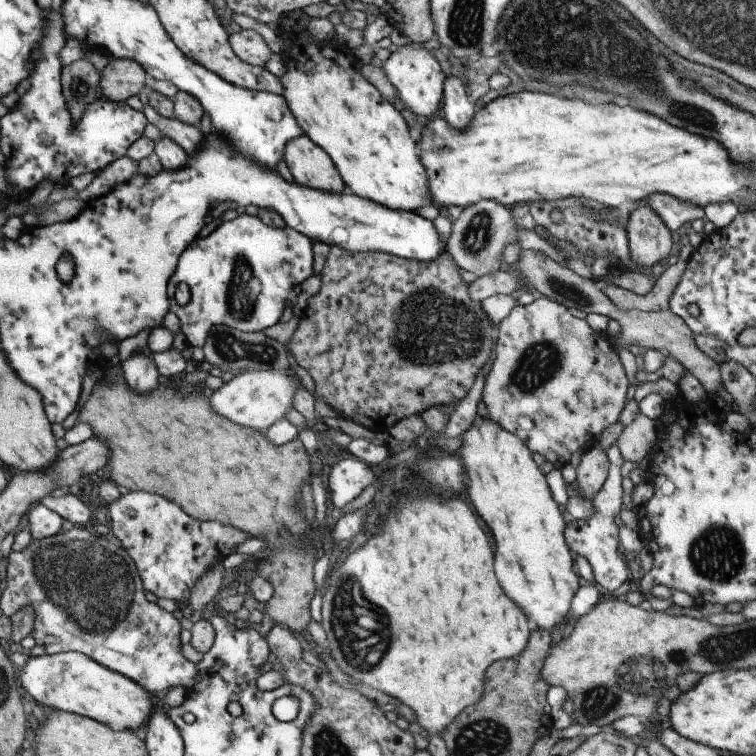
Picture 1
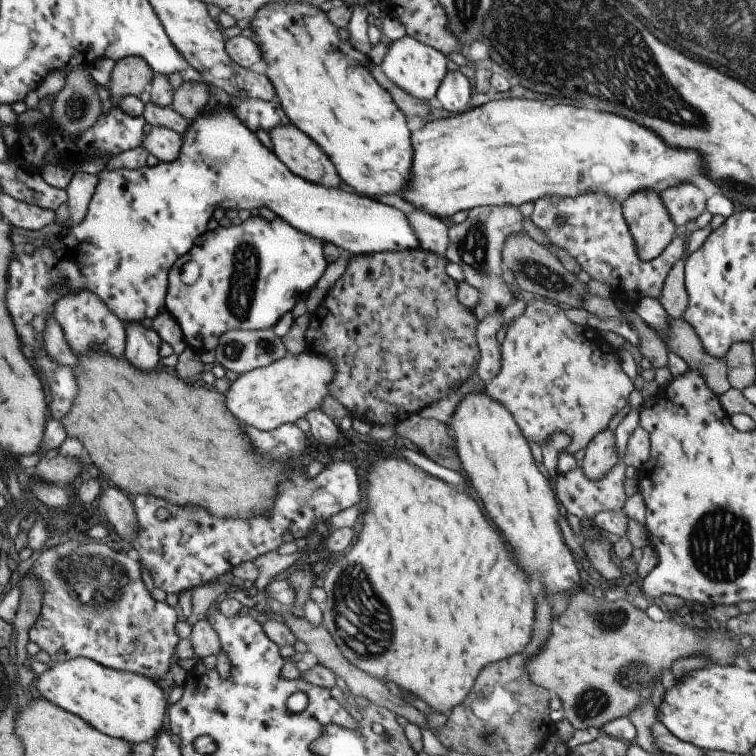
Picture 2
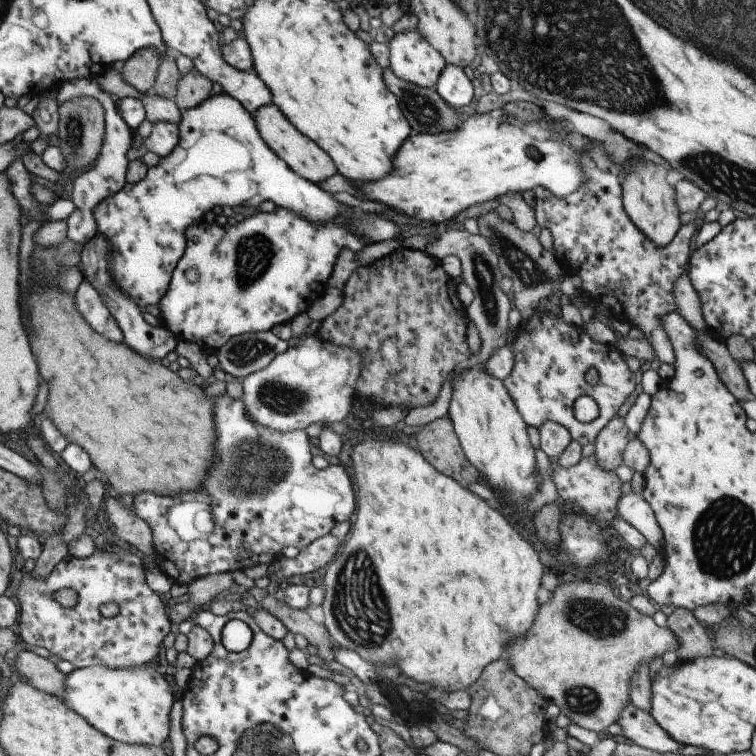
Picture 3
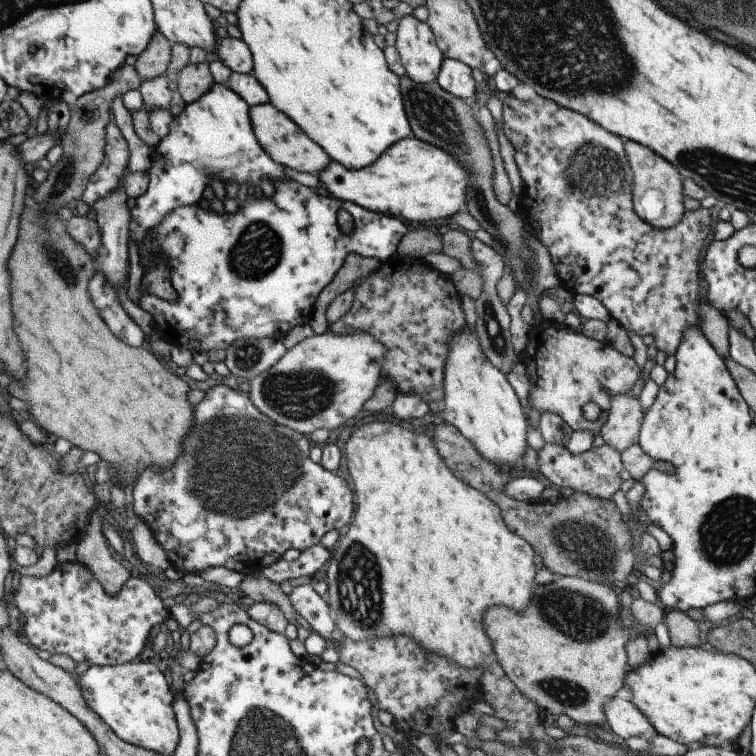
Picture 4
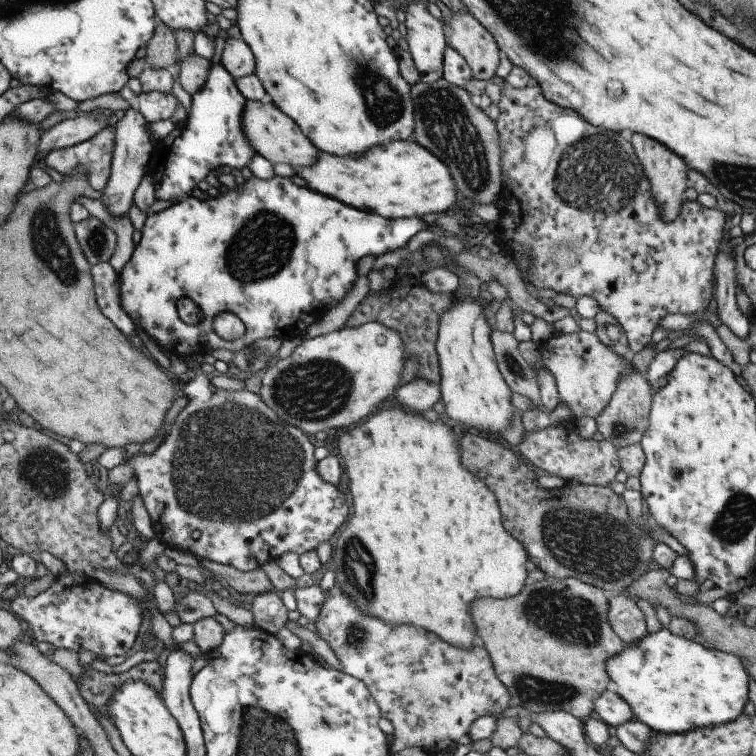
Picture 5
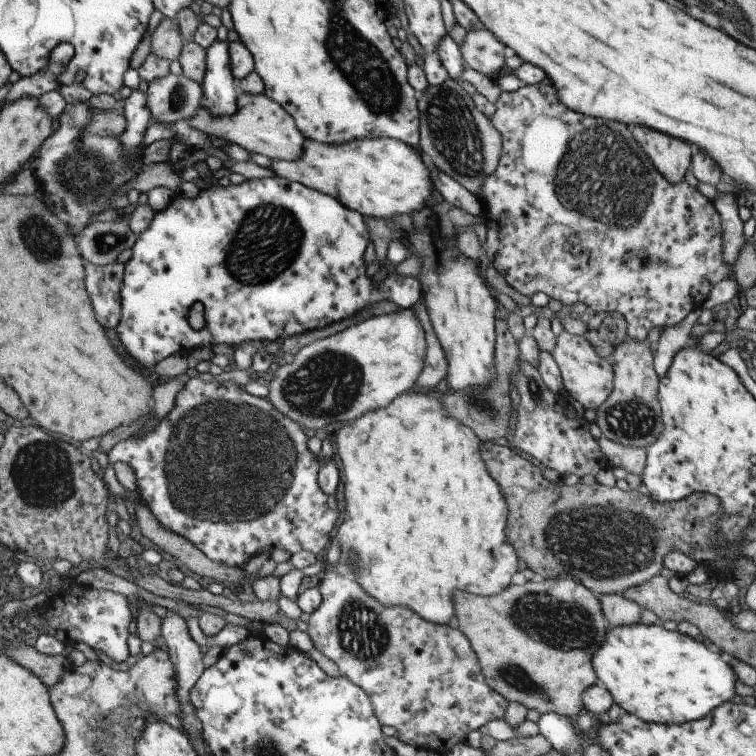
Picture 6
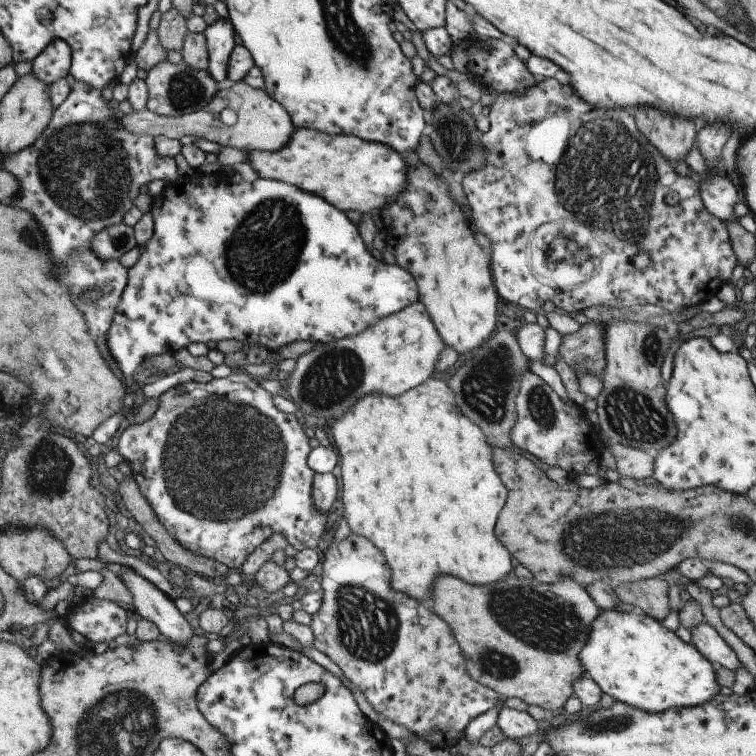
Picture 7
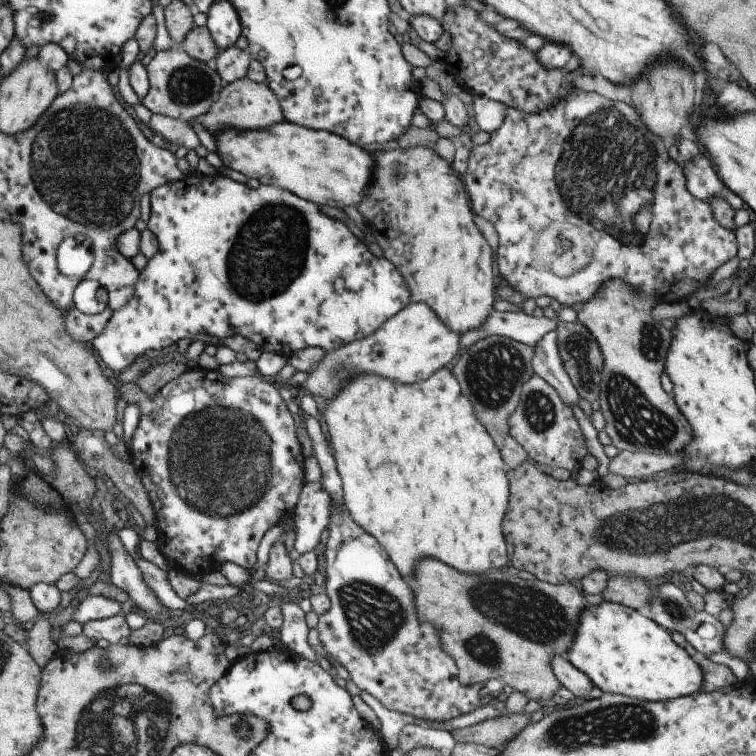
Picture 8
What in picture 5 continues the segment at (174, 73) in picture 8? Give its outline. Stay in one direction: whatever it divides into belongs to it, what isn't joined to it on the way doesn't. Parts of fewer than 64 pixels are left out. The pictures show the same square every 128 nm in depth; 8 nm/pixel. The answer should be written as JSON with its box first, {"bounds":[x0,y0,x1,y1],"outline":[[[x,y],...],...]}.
{"bounds":[134,90,180,123],"outline":[[[158,90],[142,92],[134,103],[140,110],[140,114],[148,120],[148,123],[166,121],[172,118],[176,106],[180,104],[174,94],[166,94],[166,92],[158,92]]]}

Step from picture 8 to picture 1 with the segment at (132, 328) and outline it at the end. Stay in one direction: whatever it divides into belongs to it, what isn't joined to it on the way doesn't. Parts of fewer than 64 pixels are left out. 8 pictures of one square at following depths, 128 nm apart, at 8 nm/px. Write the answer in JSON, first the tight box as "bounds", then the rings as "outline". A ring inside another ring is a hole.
{"bounds":[168,214,314,344],"outline":[[[240,214],[236,216],[234,220],[230,222],[223,222],[221,226],[218,226],[209,236],[206,238],[199,237],[197,240],[194,240],[194,243],[180,256],[180,262],[178,262],[178,268],[174,272],[174,275],[170,278],[168,282],[168,299],[170,304],[170,311],[176,314],[180,319],[181,323],[181,332],[184,333],[187,337],[188,344],[201,344],[203,337],[208,334],[212,327],[218,325],[225,325],[229,328],[237,329],[238,331],[244,333],[254,333],[259,331],[264,331],[266,328],[275,325],[280,322],[280,315],[286,306],[290,305],[288,294],[290,290],[295,285],[301,285],[304,283],[311,275],[313,275],[313,263],[314,263],[314,254],[312,249],[312,241],[310,241],[305,235],[302,235],[300,232],[294,231],[292,228],[273,228],[269,225],[264,224],[262,220],[259,220],[259,216],[249,216],[248,214]],[[179,284],[187,284],[190,287],[191,300],[186,304],[186,306],[180,306],[177,304],[175,298],[176,288]]]}

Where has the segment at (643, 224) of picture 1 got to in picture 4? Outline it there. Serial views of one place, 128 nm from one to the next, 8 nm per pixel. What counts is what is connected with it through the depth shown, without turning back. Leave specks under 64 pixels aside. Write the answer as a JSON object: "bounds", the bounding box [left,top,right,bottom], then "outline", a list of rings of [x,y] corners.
{"bounds":[625,142,685,229],"outline":[[[626,142],[625,152],[630,162],[632,172],[632,200],[634,200],[634,212],[642,220],[650,223],[655,229],[672,228],[676,226],[685,214],[683,199],[683,179],[670,161],[658,156],[656,152],[650,152],[650,148],[644,148],[636,142]]]}

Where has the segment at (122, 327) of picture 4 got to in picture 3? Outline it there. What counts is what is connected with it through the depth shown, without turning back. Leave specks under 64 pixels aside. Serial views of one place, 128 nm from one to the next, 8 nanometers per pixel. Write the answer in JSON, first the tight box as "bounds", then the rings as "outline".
{"bounds":[74,280,124,342],"outline":[[[84,280],[80,286],[78,286],[78,292],[74,296],[74,302],[76,302],[76,308],[78,312],[84,316],[84,320],[102,336],[106,336],[108,340],[114,340],[114,342],[122,342],[124,336],[122,336],[122,330],[118,328],[116,320],[112,318],[112,314],[108,312],[108,308],[104,306],[102,298],[98,296],[96,288]]]}

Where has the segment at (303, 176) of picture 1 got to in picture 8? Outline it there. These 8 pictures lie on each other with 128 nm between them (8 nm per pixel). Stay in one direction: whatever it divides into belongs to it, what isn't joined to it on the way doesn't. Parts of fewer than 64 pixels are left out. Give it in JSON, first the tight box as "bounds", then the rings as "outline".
{"bounds":[197,76,284,135],"outline":[[[246,76],[226,84],[220,91],[218,100],[215,100],[210,107],[210,110],[197,119],[211,135],[214,135],[222,132],[228,126],[242,131],[266,130],[266,128],[282,122],[284,113],[276,94],[272,92],[266,82],[254,82],[254,80],[250,80]]]}

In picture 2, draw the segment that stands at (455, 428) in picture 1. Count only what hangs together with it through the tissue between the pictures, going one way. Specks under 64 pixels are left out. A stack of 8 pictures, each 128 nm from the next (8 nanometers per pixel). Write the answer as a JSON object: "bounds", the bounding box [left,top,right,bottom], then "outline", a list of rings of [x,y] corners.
{"bounds":[475,310,503,383],"outline":[[[503,310],[495,311],[482,319],[476,330],[481,356],[475,373],[484,383],[493,380],[501,368],[501,345],[496,341],[496,333],[502,328],[502,324]]]}

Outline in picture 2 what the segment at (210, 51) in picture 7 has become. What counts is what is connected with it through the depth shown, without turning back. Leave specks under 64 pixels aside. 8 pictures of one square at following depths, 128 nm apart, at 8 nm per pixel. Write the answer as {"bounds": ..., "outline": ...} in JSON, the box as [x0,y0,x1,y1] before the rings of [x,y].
{"bounds":[6,106,421,420],"outline":[[[217,106],[212,112],[204,112],[196,121],[190,122],[186,133],[182,135],[183,144],[181,152],[178,158],[172,163],[159,162],[157,166],[153,168],[143,167],[138,169],[104,169],[98,176],[98,185],[95,189],[94,195],[92,196],[91,202],[87,207],[86,217],[83,218],[79,224],[66,229],[63,236],[59,236],[55,243],[46,248],[36,248],[30,254],[12,254],[12,260],[8,264],[8,290],[6,290],[6,308],[10,312],[10,318],[14,320],[14,326],[16,326],[16,332],[18,332],[18,340],[20,340],[20,348],[22,352],[26,352],[26,356],[30,356],[30,364],[32,368],[38,372],[38,376],[42,374],[42,380],[48,384],[50,388],[50,394],[52,394],[52,400],[50,400],[50,416],[60,420],[62,416],[66,416],[66,412],[70,412],[72,408],[72,398],[76,398],[76,378],[72,374],[72,368],[64,368],[60,364],[56,364],[50,354],[46,352],[44,348],[44,330],[46,330],[46,322],[48,318],[54,314],[54,302],[58,302],[62,296],[74,292],[76,288],[86,288],[88,292],[94,292],[109,310],[112,310],[122,322],[138,322],[142,323],[144,318],[154,319],[158,316],[158,312],[165,309],[165,299],[167,296],[167,289],[169,286],[168,270],[172,268],[172,264],[181,258],[194,244],[194,240],[206,232],[206,222],[209,222],[210,218],[213,218],[213,212],[218,207],[224,208],[226,211],[230,208],[235,208],[238,211],[246,209],[248,211],[266,208],[269,209],[274,215],[284,220],[287,224],[290,224],[292,228],[301,231],[302,233],[308,234],[313,238],[319,239],[322,243],[334,244],[341,252],[348,252],[350,255],[374,255],[375,253],[384,252],[405,252],[407,249],[421,249],[419,239],[417,238],[414,228],[408,221],[407,214],[400,212],[392,206],[386,206],[382,202],[371,199],[370,197],[364,197],[363,195],[346,192],[342,188],[327,188],[318,184],[310,183],[308,180],[302,179],[301,177],[295,176],[274,154],[274,152],[267,149],[258,140],[256,134],[251,132],[231,111],[224,109],[222,106]]]}

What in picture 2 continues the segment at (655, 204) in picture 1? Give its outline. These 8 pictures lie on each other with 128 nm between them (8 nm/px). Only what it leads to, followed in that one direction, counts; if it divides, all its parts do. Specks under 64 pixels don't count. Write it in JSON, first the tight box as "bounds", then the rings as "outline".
{"bounds":[659,183,707,227],"outline":[[[691,183],[675,185],[659,196],[676,227],[696,219],[706,210],[707,199],[704,192]]]}

